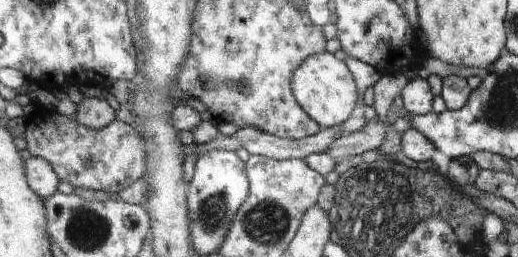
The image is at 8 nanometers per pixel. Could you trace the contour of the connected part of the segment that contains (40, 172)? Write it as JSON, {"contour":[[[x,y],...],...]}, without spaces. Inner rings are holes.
{"contour":[[[30,157],[26,160],[26,182],[42,198],[50,198],[61,184],[53,166],[45,158]]]}

